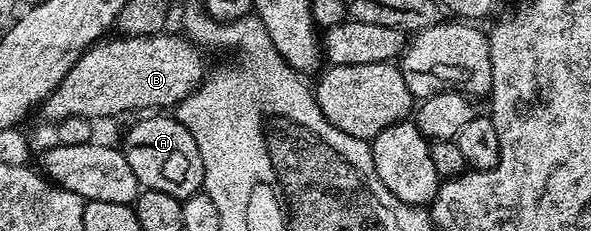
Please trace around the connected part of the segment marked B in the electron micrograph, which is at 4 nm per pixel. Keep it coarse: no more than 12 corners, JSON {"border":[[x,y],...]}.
{"border":[[115,35],[41,106],[58,123],[178,106],[205,80],[200,46]]}

